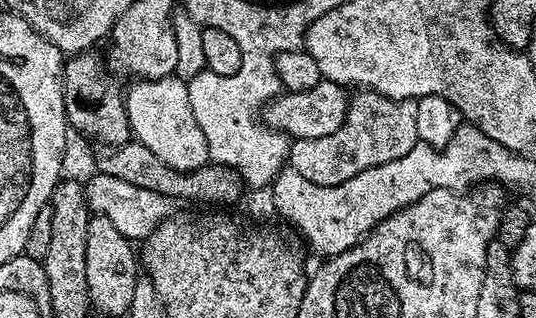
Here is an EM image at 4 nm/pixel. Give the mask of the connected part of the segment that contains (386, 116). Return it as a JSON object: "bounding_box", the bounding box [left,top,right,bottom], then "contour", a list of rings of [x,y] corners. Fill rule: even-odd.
{"bounding_box":[289,90,420,186],"contour":[[[359,90],[348,99],[345,122],[325,138],[291,140],[289,166],[317,186],[347,184],[361,170],[393,162],[420,143],[417,134],[417,106],[414,100],[394,100],[374,90]]]}

